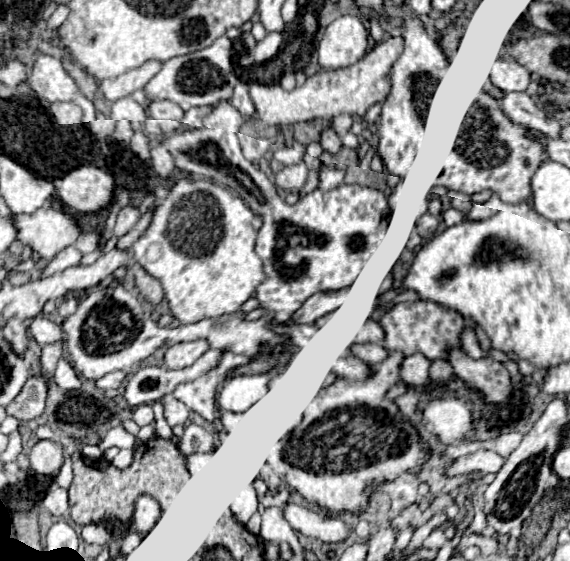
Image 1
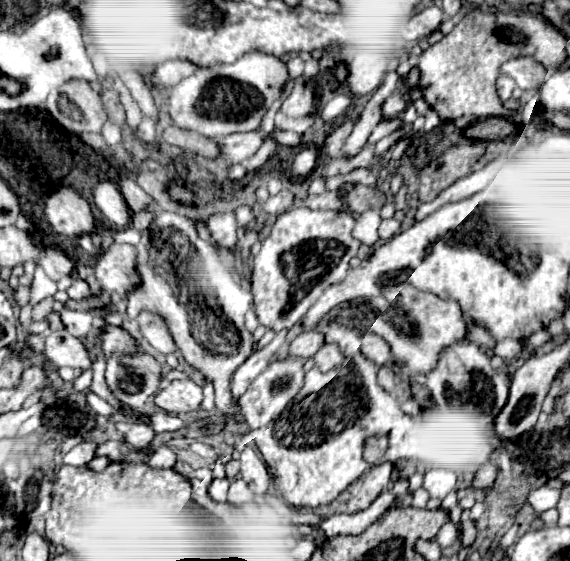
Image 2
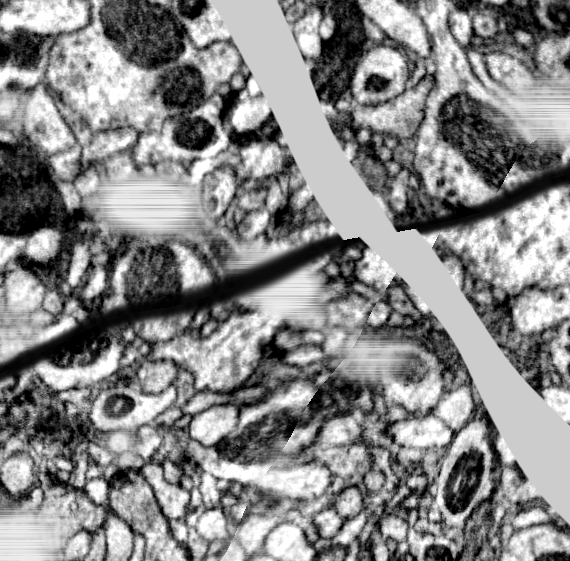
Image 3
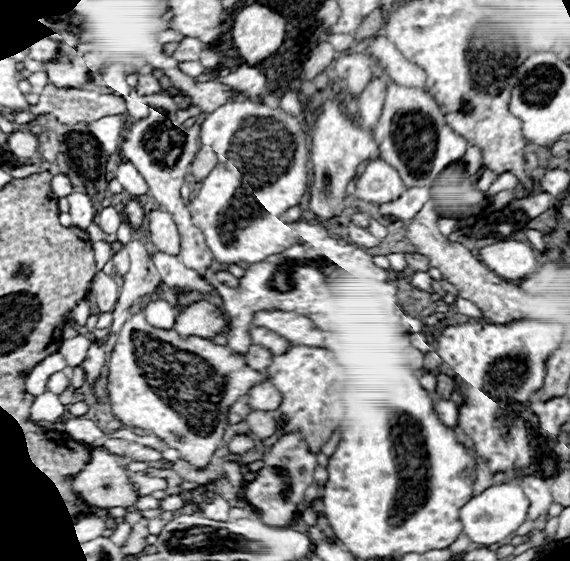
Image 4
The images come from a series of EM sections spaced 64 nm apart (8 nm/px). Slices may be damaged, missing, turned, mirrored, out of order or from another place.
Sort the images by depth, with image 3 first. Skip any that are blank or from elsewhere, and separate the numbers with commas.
3, 1, 4, 2

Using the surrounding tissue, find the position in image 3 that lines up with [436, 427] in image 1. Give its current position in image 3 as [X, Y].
[398, 380]

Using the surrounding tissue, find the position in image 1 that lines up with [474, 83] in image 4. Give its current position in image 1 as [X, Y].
[179, 15]

